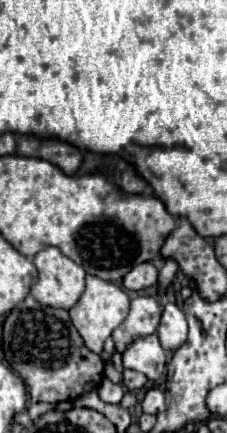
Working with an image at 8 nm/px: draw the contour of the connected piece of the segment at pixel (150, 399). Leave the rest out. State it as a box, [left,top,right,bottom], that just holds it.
[142,389,166,415]

